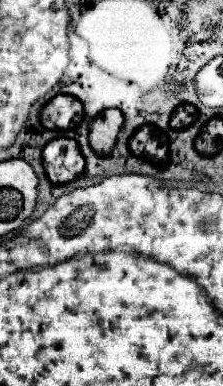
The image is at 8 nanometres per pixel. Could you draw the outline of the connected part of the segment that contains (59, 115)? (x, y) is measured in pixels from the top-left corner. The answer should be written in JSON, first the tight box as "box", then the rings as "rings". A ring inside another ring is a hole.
{"box":[41,95,83,131],"rings":[[[71,95],[53,97],[41,111],[41,123],[51,131],[73,129],[83,121],[83,105]]]}

